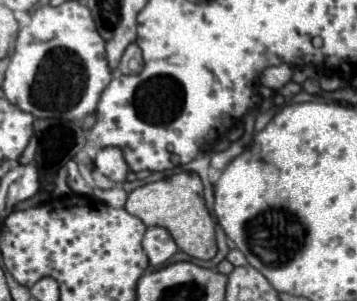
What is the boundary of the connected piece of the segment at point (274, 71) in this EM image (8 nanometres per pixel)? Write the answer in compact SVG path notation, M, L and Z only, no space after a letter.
M278 64L278 66L270 66L260 74L260 82L272 90L280 90L282 86L286 86L292 78L292 68L286 64Z

